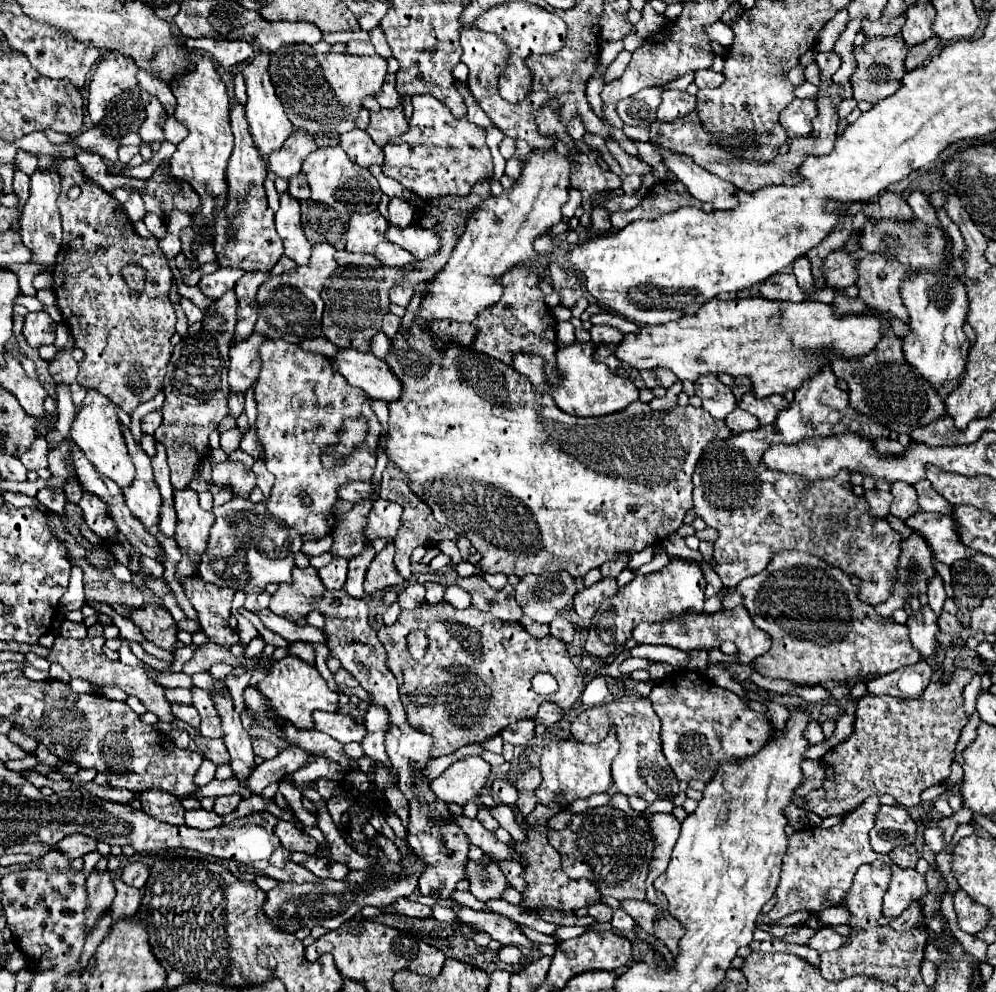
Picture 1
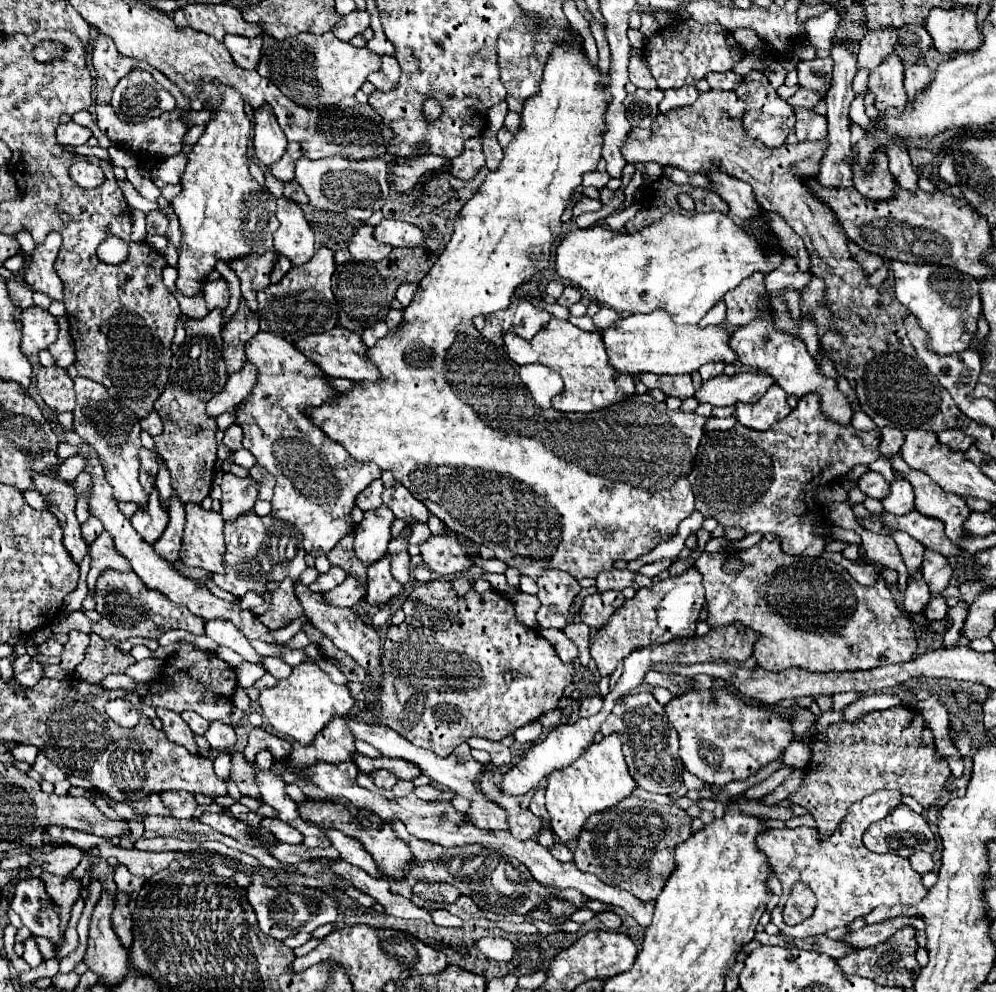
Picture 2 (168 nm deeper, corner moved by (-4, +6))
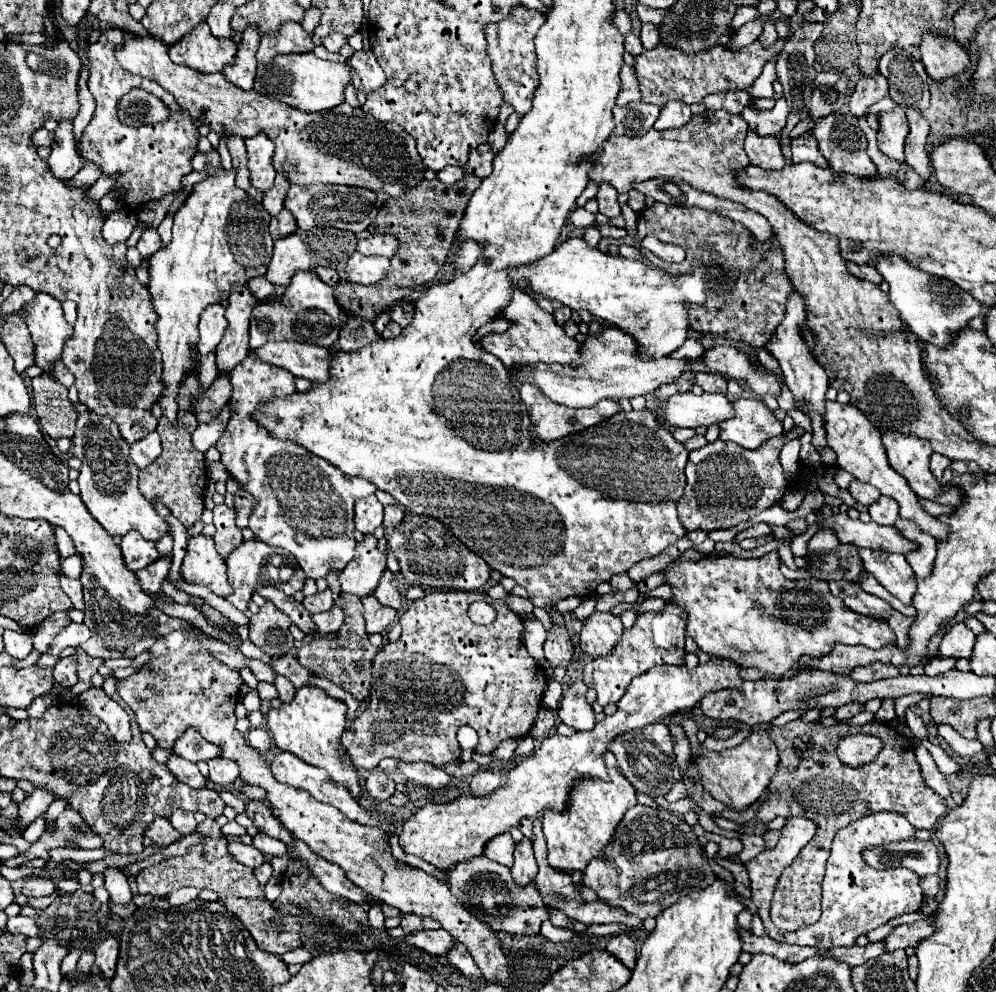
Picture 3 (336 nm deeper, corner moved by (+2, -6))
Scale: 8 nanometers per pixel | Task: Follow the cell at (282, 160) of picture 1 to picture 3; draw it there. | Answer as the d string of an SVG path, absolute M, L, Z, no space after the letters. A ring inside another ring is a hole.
M277 172L277 178L275 178L275 186L269 190L269 192L265 192L265 196L263 196L263 208L271 214L271 216L277 216L281 210L283 210L283 200L285 200L285 194L287 194L287 190L289 190L289 182L287 182L287 176L285 174L281 174L281 172Z

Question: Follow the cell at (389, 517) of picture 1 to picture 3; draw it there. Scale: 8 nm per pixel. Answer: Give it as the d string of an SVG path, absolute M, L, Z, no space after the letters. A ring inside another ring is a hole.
M367 534L361 542L357 542L355 558L339 572L341 588L359 598L373 594L385 568L385 552L377 548L377 538Z

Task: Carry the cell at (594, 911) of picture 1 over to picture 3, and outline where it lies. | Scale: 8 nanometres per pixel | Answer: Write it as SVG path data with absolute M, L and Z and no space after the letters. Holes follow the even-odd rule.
M627 934L611 936L607 942L607 952L617 956L627 968L633 970L633 966L635 966L635 944Z

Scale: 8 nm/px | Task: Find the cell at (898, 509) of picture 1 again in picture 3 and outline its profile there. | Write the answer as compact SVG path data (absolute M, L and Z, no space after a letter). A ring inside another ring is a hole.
M881 496L875 504L869 506L869 514L873 518L873 522L885 526L893 526L899 520L899 508L895 500L889 500L889 496Z

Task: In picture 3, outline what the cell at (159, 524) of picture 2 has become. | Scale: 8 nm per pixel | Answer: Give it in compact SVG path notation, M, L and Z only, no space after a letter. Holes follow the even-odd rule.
M127 532L119 546L127 562L127 568L133 572L149 566L159 558L159 552L155 548L157 544L153 540L145 540L139 532Z

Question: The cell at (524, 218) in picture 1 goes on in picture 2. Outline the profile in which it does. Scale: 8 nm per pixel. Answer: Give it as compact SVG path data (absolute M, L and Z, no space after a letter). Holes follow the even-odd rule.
M571 34L571 40L567 42L555 42L555 48L549 54L549 60L545 64L545 72L541 78L539 92L531 96L521 112L521 124L519 130L513 134L513 140L503 148L503 160L497 170L491 170L481 184L481 188L473 194L473 198L459 210L455 218L455 232L445 246L439 260L433 264L429 274L419 282L419 288L411 300L411 304L405 308L403 322L399 328L391 330L385 338L377 340L373 348L367 348L367 358L377 366L379 370L379 382L357 382L351 392L335 394L335 398L327 400L325 404L317 408L309 408L305 414L311 418L315 426L319 426L331 440L343 444L343 448L357 460L357 462L375 462L381 470L393 472L395 480L409 488L409 492L419 498L419 502L427 504L427 510L433 512L441 522L469 540L475 540L475 544L483 544L495 552L495 558L503 560L507 566L517 568L521 574L537 580L545 570L563 570L569 572L575 580L581 578L597 578L603 570L611 570L615 560L635 560L653 550L657 544L673 538L677 534L679 522L685 520L695 510L695 498L691 492L691 484L687 480L687 474L691 472L691 462L695 458L699 440L703 436L703 424L705 418L697 416L695 412L685 414L681 410L669 410L665 402L655 402L649 394L635 394L631 398L625 398L609 408L591 412L591 414L563 414L555 412L549 404L553 398L555 386L561 386L561 376L551 370L543 368L541 364L529 364L519 366L515 364L505 348L495 346L487 338L483 338L475 326L473 318L479 314L493 314L499 308L511 304L513 292L531 280L533 274L541 272L549 264L551 246L561 234L561 214L571 198L571 192L581 186L583 174L597 168L601 160L601 148L603 148L603 136L607 132L605 124L605 110L611 102L611 94L607 92L609 74L603 74L599 66L593 66L589 62L589 56L585 48L577 42L577 34Z

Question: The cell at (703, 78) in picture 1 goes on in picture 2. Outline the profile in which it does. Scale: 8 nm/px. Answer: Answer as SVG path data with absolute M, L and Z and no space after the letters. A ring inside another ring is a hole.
M723 72L723 74L707 76L709 86L711 88L719 88L719 90L735 90L741 80L743 80L743 76L739 76L735 72Z

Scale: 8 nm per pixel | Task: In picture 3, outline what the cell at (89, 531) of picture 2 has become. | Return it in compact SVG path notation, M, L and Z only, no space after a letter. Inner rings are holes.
M73 554L73 556L65 558L61 562L61 566L63 566L63 574L67 574L67 576L79 576L81 570L83 570L83 556L81 554Z

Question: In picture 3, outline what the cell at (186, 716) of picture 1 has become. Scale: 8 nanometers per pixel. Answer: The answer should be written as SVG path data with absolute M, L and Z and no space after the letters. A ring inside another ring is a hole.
M187 730L183 736L177 738L177 744L173 746L175 754L191 760L191 762L199 762L199 760L211 760L215 756L219 756L219 748L217 744L209 744L199 732L195 730Z

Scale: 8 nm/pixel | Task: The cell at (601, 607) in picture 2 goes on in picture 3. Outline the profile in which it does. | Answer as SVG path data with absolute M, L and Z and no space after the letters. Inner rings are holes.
M593 612L579 634L579 646L585 654L599 658L605 656L621 638L623 624L621 618L611 612Z

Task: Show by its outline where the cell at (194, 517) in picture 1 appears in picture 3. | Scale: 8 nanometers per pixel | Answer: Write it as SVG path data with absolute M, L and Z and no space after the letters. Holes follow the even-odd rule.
M197 534L189 538L181 574L185 582L207 586L217 596L225 598L231 594L231 586L225 574L225 560L217 554L211 536Z

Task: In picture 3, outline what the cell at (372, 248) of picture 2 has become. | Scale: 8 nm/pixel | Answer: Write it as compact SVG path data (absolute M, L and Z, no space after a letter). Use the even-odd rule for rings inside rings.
M353 252L347 262L347 280L357 284L375 284L389 270L389 258L381 256L365 256L361 252Z

